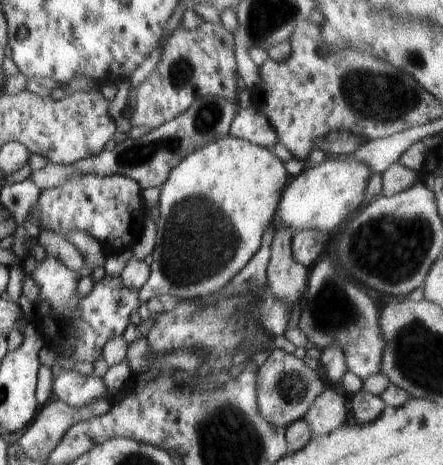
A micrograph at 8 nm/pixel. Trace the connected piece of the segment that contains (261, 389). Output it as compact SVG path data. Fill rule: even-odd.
M280 348L273 349L257 371L259 414L265 422L286 428L292 422L302 419L319 394L323 394L328 387L329 383L320 371L311 369L303 360Z

